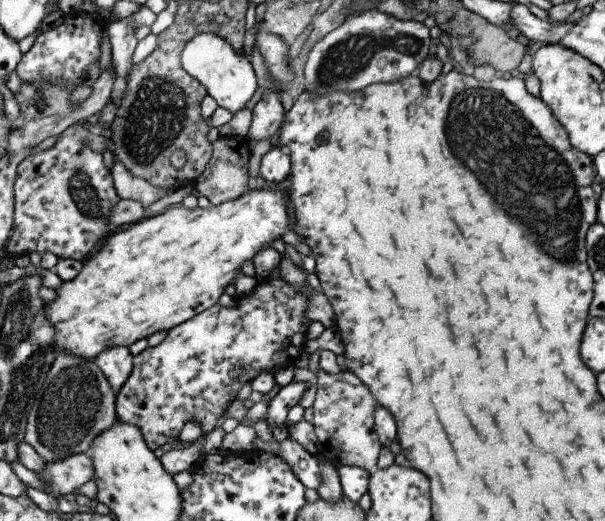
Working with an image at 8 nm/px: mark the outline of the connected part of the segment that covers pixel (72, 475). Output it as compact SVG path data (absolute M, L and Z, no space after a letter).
M85 453L72 454L66 459L46 463L46 468L36 476L46 484L46 492L61 497L93 480L93 461Z

